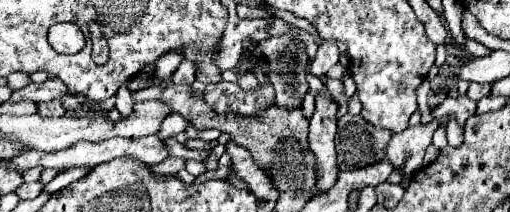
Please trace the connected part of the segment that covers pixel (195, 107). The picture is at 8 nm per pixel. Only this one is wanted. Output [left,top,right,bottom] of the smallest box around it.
[133,84,315,192]

